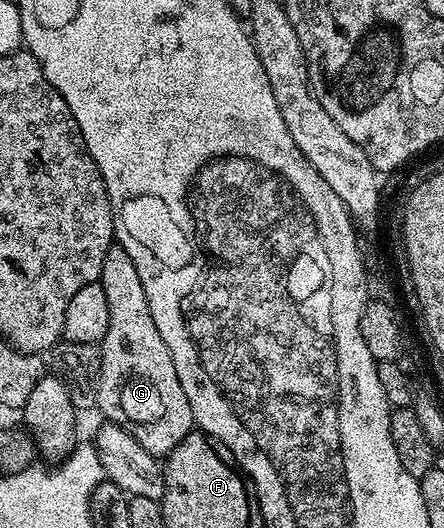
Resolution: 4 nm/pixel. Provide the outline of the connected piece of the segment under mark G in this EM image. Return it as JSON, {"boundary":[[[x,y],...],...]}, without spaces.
{"boundary":[[[123,249],[108,251],[99,281],[105,287],[105,299],[109,299],[109,331],[101,342],[98,412],[103,412],[110,424],[120,425],[152,457],[166,458],[195,425],[189,399],[177,379],[177,367],[173,367],[173,355],[153,323],[137,267]]]}

